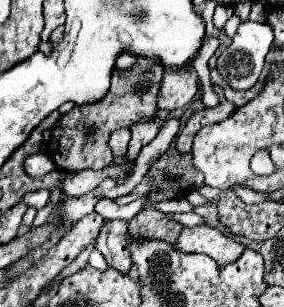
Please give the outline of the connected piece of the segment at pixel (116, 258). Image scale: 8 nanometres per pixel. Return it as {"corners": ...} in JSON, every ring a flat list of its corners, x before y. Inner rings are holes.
{"corners":[[124,220,106,222,96,240,96,250,104,256,110,268,116,268,120,274,128,276,132,268,132,256,126,242,126,228,128,228,128,222]]}

